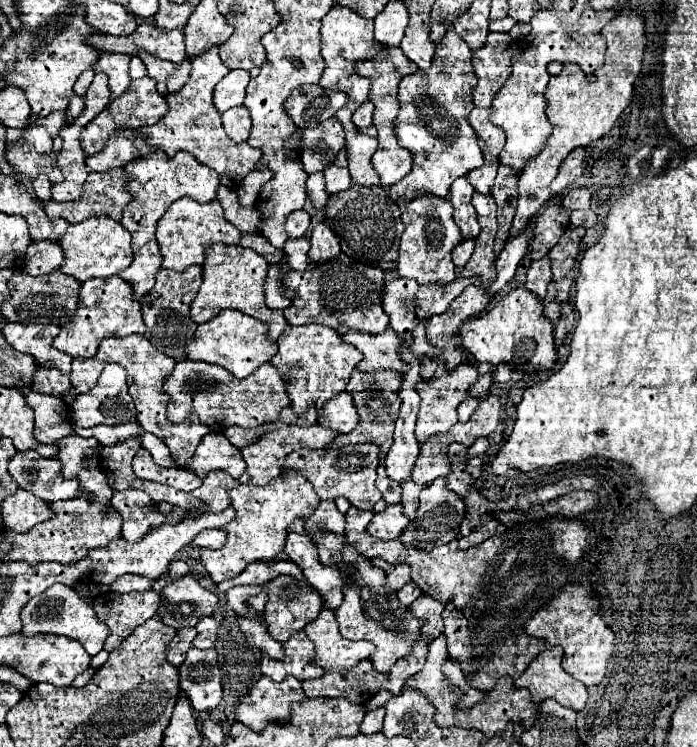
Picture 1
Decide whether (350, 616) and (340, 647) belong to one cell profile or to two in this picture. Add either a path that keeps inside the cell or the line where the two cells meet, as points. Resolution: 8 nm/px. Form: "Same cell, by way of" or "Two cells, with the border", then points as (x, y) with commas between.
Two cells, with the border (336, 610), (335, 615), (339, 631), (343, 637), (350, 640), (367, 640), (376, 647), (376, 651), (373, 656), (370, 656), (370, 660)

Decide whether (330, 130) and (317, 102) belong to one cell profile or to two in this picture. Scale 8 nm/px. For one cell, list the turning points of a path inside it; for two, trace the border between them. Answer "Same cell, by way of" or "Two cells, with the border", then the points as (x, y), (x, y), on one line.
Two cells, with the border (302, 130), (318, 127), (327, 119), (330, 119), (331, 117), (335, 116)

